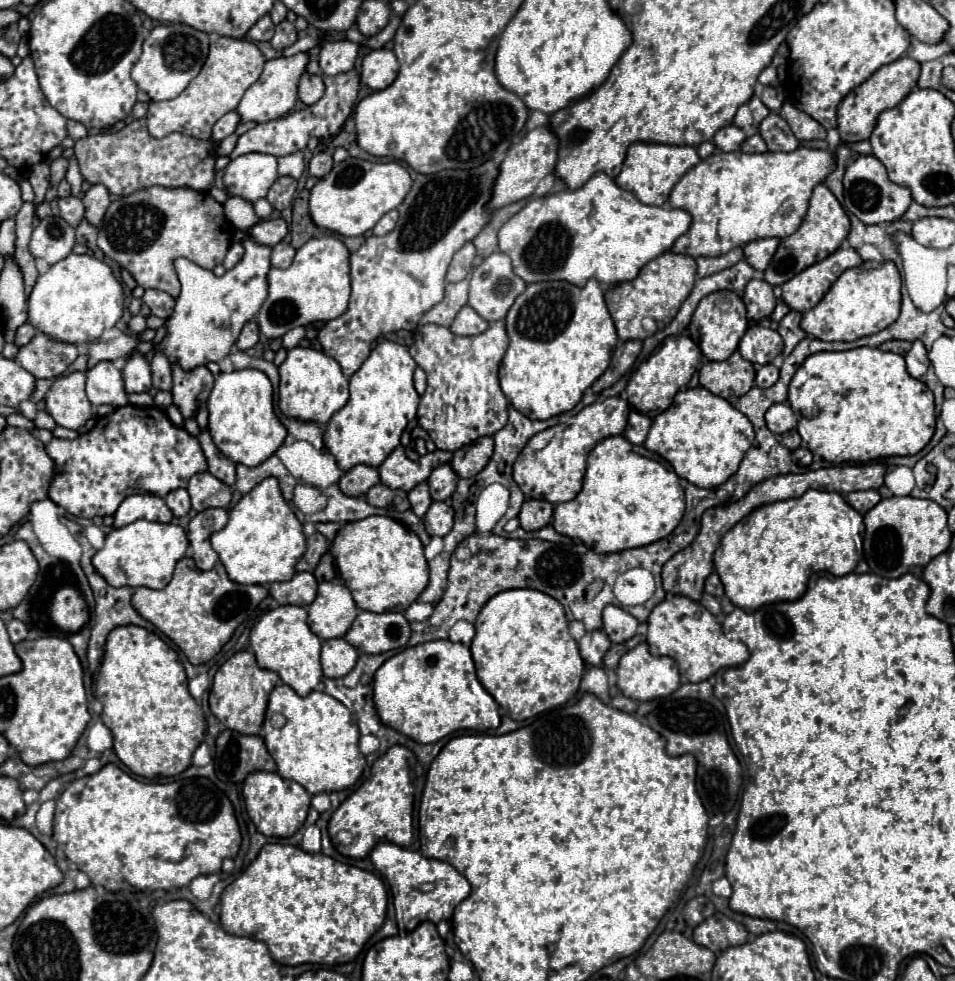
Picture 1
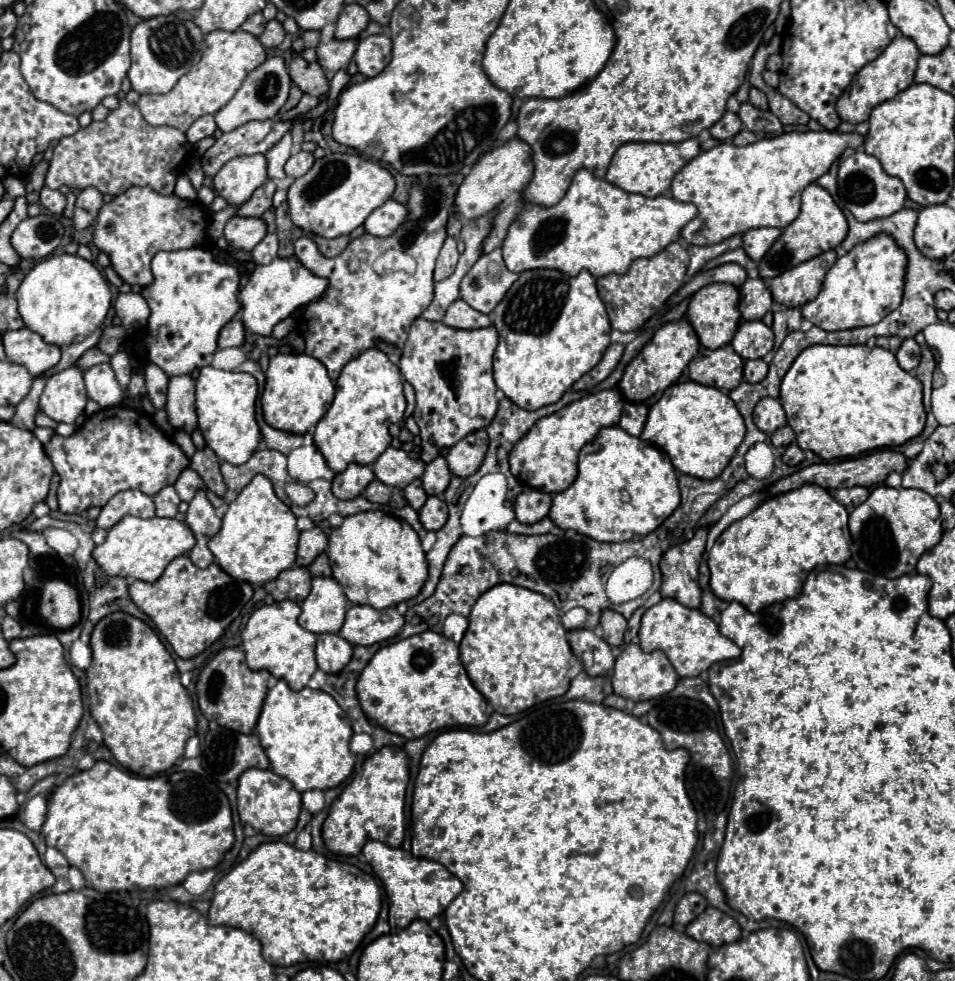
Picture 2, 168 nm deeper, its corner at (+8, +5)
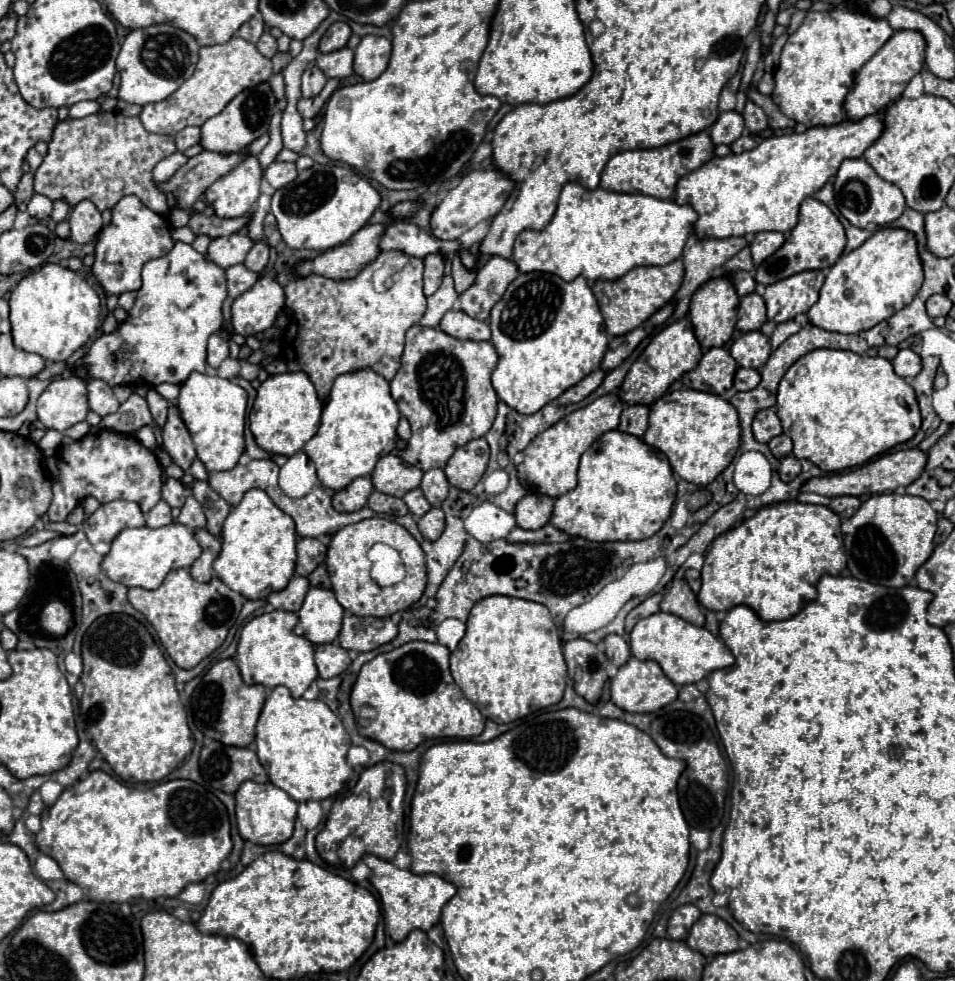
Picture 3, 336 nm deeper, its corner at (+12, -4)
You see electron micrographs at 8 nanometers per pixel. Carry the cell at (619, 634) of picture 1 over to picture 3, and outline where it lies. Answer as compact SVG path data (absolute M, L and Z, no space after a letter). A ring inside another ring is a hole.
M610 634L602 642L604 642L604 648L606 648L606 656L608 656L608 660L612 664L622 666L624 662L628 662L628 658L630 658L630 646L626 644L626 640L622 636Z

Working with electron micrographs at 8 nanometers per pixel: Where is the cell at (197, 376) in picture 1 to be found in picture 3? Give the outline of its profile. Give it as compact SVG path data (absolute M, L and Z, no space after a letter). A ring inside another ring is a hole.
M170 404L168 420L162 426L162 440L164 440L164 448L172 456L172 462L178 464L182 470L188 470L192 460L196 458L196 450L176 404Z

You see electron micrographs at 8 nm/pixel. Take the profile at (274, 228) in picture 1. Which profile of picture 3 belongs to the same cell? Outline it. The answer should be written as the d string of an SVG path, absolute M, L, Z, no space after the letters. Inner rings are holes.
M230 234L228 238L214 238L206 258L218 264L220 268L230 268L234 264L244 262L248 250L254 246L252 238L246 234Z

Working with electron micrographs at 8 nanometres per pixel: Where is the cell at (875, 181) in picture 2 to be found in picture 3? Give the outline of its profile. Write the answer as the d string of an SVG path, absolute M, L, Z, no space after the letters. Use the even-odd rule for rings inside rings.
M854 158L854 160L844 160L836 180L834 180L834 194L836 194L836 204L840 214L858 228L866 228L868 224L876 224L876 226L886 226L890 222L894 222L906 208L904 202L904 194L896 184L890 184L886 180L882 180L872 166L864 160L864 158Z

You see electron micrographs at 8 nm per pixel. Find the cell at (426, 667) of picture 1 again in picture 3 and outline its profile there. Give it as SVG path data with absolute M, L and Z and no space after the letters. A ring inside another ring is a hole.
M418 640L366 662L350 694L358 732L390 750L414 750L422 738L474 738L482 734L484 718L460 692L450 674L448 658L446 646Z

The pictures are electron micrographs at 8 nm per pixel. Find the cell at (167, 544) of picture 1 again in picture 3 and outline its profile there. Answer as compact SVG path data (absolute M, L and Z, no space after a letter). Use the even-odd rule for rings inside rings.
M168 524L164 528L126 528L110 544L110 552L102 558L102 570L114 582L120 582L128 588L138 586L154 590L162 584L164 576L176 568L190 568L192 562L200 556L202 548L196 542L194 534L182 524Z

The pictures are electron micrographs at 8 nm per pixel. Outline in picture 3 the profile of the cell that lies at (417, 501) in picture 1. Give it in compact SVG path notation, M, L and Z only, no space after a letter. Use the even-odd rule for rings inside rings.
M420 488L410 490L410 492L404 496L404 502L406 502L410 514L414 514L414 516L424 516L424 514L430 510L430 504L428 504L428 500L424 498L424 494L422 494Z

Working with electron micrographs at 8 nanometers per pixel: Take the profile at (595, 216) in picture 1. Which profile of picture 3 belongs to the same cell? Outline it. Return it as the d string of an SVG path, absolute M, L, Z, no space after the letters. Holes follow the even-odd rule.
M568 182L564 188L562 188L562 194L560 194L560 200L558 200L558 210L554 214L554 218L550 220L550 224L544 228L544 230L524 230L520 232L520 236L516 238L514 242L514 254L512 254L512 260L516 262L520 274L526 274L526 272L550 272L550 274L556 274L560 276L562 280L570 282L574 280L576 276L584 276L586 280L618 280L620 276L624 276L626 272L630 272L632 268L636 266L664 266L676 258L680 258L682 254L682 248L684 248L684 242L688 240L690 232L692 232L692 226L694 222L698 220L698 214L694 212L692 206L678 206L676 202L670 202L670 200L658 200L658 198L652 198L652 196L644 196L644 194L618 194L618 192L608 192L604 188L596 188L596 190L588 190L584 186L580 186L578 182Z

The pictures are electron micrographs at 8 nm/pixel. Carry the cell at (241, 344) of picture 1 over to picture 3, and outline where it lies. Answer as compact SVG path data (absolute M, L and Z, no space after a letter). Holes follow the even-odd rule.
M212 334L208 340L208 364L218 368L224 358L228 358L228 340L222 334Z

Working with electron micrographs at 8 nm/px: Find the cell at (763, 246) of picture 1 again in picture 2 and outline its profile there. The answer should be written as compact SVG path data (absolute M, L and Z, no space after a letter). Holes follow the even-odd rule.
M760 227L760 229L750 229L744 233L744 251L748 253L750 259L760 261L766 251L772 247L772 243L778 239L778 235L782 233L782 229L778 227Z

